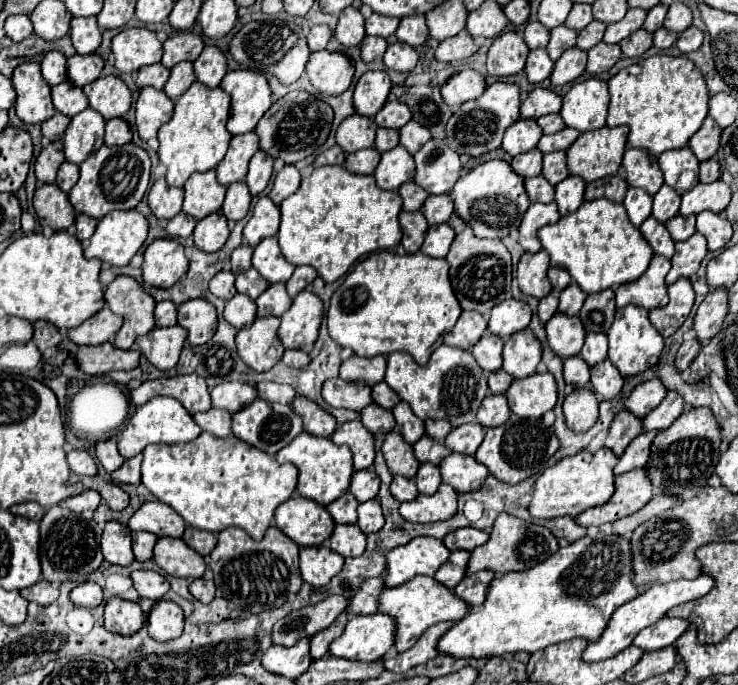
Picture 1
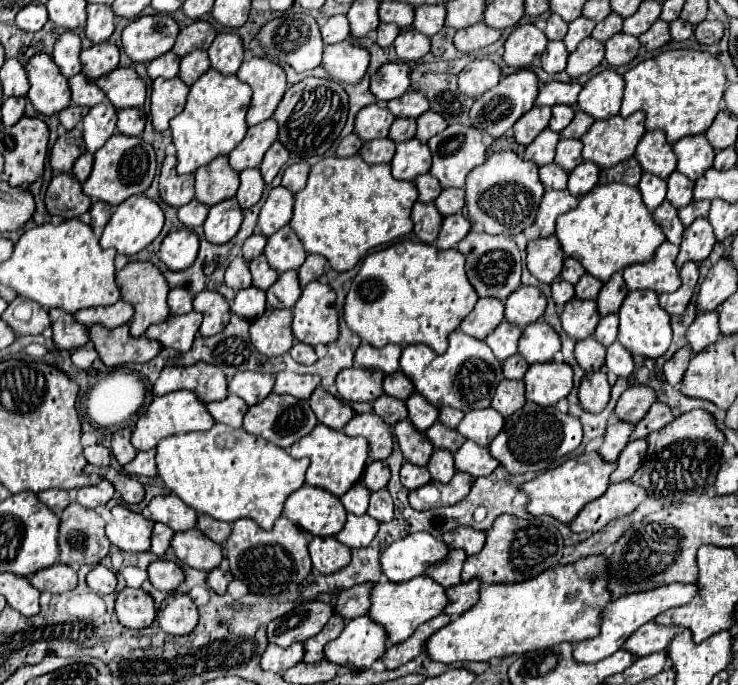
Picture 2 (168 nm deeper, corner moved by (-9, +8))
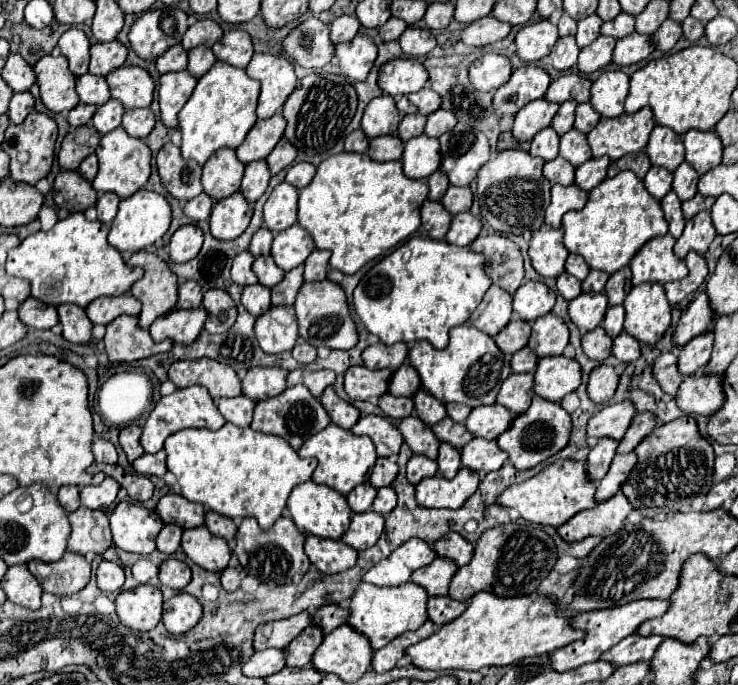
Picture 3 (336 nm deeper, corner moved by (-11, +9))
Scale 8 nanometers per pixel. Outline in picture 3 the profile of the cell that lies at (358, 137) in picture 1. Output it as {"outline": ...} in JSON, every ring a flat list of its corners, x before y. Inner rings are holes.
{"outline":[[381,95,367,105,363,113,361,129,367,133,369,139,373,139,373,137,397,133,399,121,401,121,401,113,395,107,395,99,391,95]]}

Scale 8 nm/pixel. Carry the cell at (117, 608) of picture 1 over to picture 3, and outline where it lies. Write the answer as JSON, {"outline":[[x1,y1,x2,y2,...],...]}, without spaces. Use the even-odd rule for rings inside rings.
{"outline":[[139,585,133,591,121,591,115,599,117,615,123,625,135,631,149,631,161,619,163,597,153,585]]}

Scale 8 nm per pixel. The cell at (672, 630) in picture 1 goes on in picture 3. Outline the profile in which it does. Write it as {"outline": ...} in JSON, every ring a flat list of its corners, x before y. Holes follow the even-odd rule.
{"outline":[[633,633,629,637,621,639,617,645,613,645,607,653,603,653,601,661,611,663,613,667,623,667,623,665,639,663,639,661,649,661,661,641,663,641,663,637,659,637,659,635,641,637,641,635]]}

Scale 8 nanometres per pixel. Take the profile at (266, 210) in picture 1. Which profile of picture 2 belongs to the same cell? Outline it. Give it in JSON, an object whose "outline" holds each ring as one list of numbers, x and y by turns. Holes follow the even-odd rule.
{"outline":[[283,186,273,188,259,212,257,226,259,226,261,234,271,236,273,232,277,232,285,224,289,224,291,212,293,212,293,194]]}

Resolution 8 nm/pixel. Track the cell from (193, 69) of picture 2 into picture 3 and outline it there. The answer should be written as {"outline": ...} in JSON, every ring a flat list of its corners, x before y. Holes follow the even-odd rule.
{"outline":[[199,45,199,47,195,47,195,49,189,51,189,67,187,67,187,71,193,77,199,79,199,77,203,77,213,67,215,61,217,59,215,59,213,51,209,47,205,47,205,45]]}

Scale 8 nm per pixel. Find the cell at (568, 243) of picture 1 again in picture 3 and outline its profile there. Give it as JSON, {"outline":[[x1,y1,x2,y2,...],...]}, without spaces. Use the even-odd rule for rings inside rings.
{"outline":[[623,171,613,179,605,179,591,193,581,211,569,211,563,215,565,247,569,253,583,255,591,269,597,267,625,267,633,255,657,235,667,233,667,221,663,217,661,203,645,191,643,179,631,171]]}

